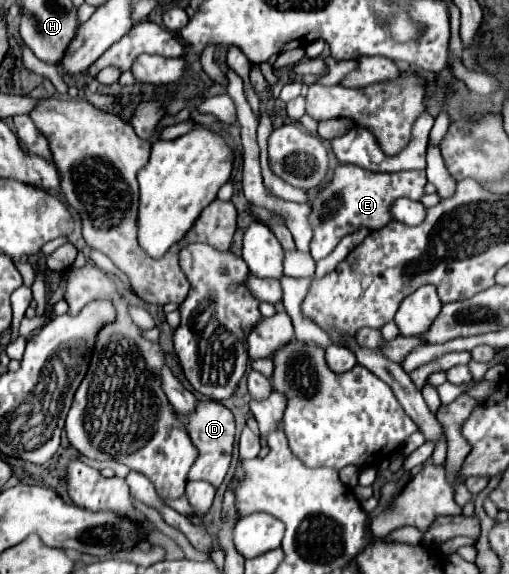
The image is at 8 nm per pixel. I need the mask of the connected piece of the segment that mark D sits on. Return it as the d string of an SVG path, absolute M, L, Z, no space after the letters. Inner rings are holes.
M199 400L199 404L195 406L195 412L187 414L187 416L179 416L193 446L197 448L199 456L195 458L191 470L189 470L189 480L205 480L209 484L213 484L215 488L223 482L229 464L231 464L231 452L233 452L236 425L235 418L231 414L229 408L225 408L221 402L213 402L213 400Z

